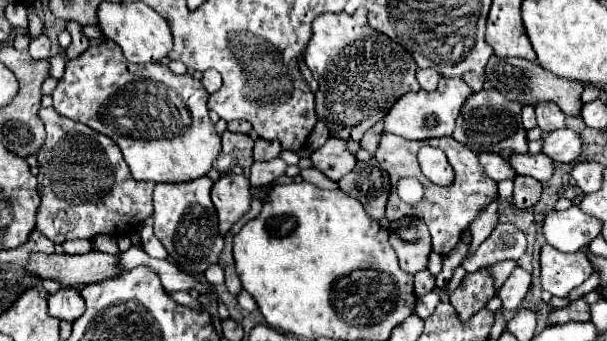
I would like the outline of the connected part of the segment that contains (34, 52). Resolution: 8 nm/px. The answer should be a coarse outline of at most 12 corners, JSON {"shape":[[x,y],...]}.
{"shape":[[45,35],[35,37],[29,45],[31,57],[49,59],[51,43]]}

